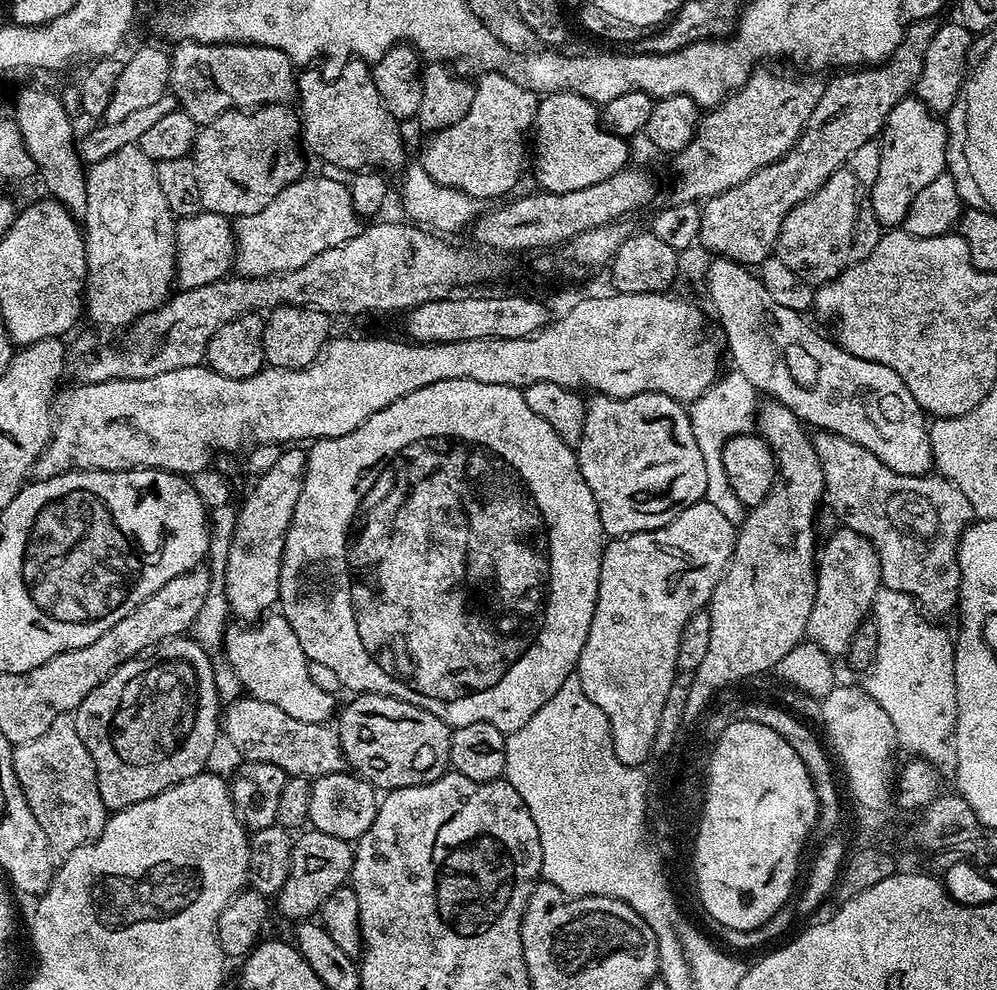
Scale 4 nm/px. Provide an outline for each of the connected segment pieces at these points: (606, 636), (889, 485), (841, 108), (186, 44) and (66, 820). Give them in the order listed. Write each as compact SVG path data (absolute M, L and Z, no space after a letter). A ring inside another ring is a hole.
M705 498L699 500L694 506L682 510L666 526L656 528L652 532L635 532L633 536L612 538L605 543L594 618L590 622L590 634L586 638L586 646L582 650L580 661L576 663L575 675L580 677L580 685L585 694L606 714L606 718L610 722L610 730L612 731L614 752L616 757L624 764L640 766L645 763L643 760L647 756L651 757L653 755L654 734L658 734L658 722L662 718L662 706L666 706L666 698L670 694L670 686L674 682L678 671L676 663L678 662L680 639L694 613L707 609L714 590L722 578L722 574L728 568L732 551L736 545L736 534L737 529L734 527L733 521L728 520L726 514L722 514L722 510L718 510L718 506L714 506Z
M817 431L812 436L814 454L822 462L824 491L827 499L838 511L844 512L843 523L853 528L860 536L865 536L878 550L880 559L880 583L890 590L898 590L912 597L929 617L944 616L960 603L960 567L958 566L958 546L974 513L966 494L954 486L945 476L899 476L890 466L886 466L870 450L842 438L836 432Z
M935 19L917 20L908 25L903 42L883 64L844 70L839 73L841 76L834 77L832 81L829 79L825 83L822 98L818 98L818 106L814 106L814 114L810 114L810 122L806 122L798 142L785 156L778 158L770 166L762 166L762 170L750 174L746 182L703 201L699 247L702 246L706 251L712 252L708 254L737 260L741 266L756 266L752 264L762 263L768 255L771 257L786 214L790 214L790 210L794 210L798 202L810 198L810 194L817 192L830 178L830 174L834 174L834 170L838 170L852 157L858 146L873 143L877 139L876 135L879 137L883 133L894 106L915 89L922 74L924 52L930 47L937 27Z
M184 40L176 49L171 49L172 78L171 91L179 107L198 126L209 124L224 112L233 110L251 110L262 104L283 104L297 95L297 73L294 65L282 50L277 48L260 48L256 44L199 44L196 40Z
M73 713L58 714L50 730L34 738L34 742L22 742L15 745L12 749L12 761L14 762L14 774L22 786L22 794L34 818L38 818L38 826L46 830L48 846L53 853L67 854L78 846L99 838L108 821L110 810L102 802L102 796L98 794L98 778L94 770L92 755L90 750L86 750L86 744L82 742L82 738L78 738L78 726Z

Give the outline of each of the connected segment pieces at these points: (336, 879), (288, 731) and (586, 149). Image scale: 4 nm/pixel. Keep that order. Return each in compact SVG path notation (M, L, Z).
M313 828L301 831L293 839L288 877L276 894L279 912L291 922L313 917L326 898L351 879L354 856L355 849L347 840Z
M247 694L231 701L222 712L222 736L232 743L232 748L245 761L266 762L282 766L289 776L315 778L346 768L344 750L340 745L340 733L328 724L298 722L290 714L270 706L270 702L255 700Z
M549 92L539 97L531 135L534 144L536 140L536 178L543 191L582 190L618 174L629 163L629 141L615 136L601 120L598 105L577 92Z

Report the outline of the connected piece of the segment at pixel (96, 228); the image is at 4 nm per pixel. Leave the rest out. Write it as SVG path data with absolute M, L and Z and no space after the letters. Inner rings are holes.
M122 146L118 154L102 158L86 172L86 214L82 228L86 233L84 249L88 278L84 289L86 316L100 328L127 329L139 316L161 308L174 292L174 269L176 266L176 222L166 198L158 186L156 161L139 146Z

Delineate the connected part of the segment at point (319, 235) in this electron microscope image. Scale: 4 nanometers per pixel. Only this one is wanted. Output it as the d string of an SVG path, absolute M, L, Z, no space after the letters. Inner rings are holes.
M321 174L305 175L295 180L286 190L282 190L258 214L239 217L234 224L234 235L238 241L238 251L234 261L234 268L239 275L247 278L251 276L278 276L282 272L293 272L310 258L318 258L322 250L330 250L334 246L342 246L342 242L350 242L362 231L362 218L354 210L352 190L349 185L342 182L334 182Z

